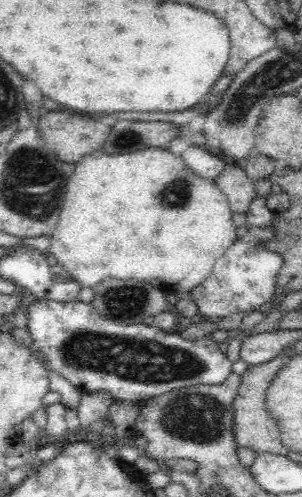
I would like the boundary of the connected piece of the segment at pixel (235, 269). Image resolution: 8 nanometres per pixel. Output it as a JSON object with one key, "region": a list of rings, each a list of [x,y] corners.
{"region":[[[247,235],[244,240],[234,241],[214,264],[210,275],[191,289],[193,300],[198,305],[200,315],[216,316],[218,319],[233,313],[248,313],[262,303],[272,302],[274,283],[278,269],[284,265],[284,258],[272,250],[262,248],[258,238]]]}

